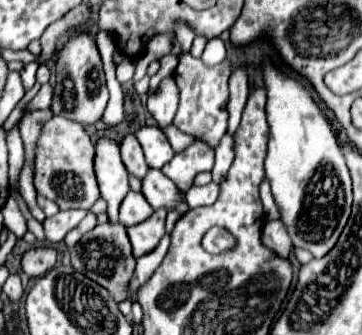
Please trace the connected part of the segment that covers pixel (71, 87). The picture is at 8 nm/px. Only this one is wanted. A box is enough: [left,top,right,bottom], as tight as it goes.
[50,34,108,128]

